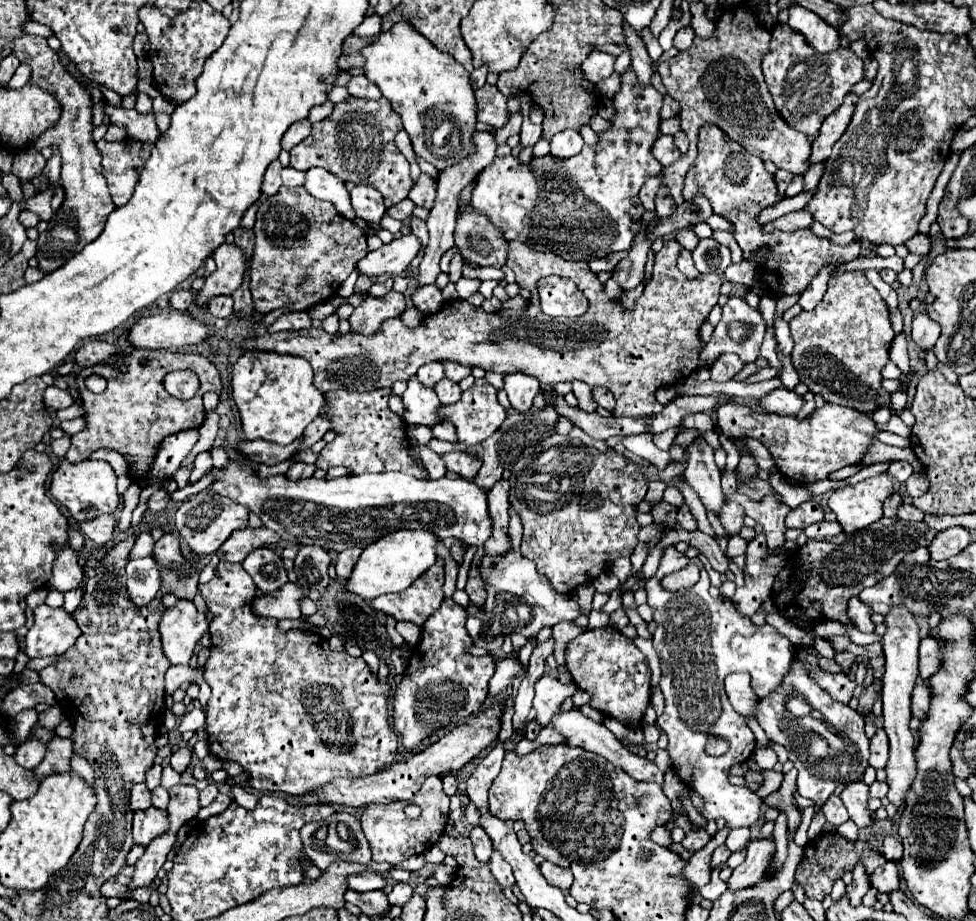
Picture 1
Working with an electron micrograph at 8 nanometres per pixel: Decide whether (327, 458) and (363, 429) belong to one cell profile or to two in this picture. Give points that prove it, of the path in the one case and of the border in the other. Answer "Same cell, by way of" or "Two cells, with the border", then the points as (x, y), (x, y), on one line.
Same cell, by way of (348, 433)

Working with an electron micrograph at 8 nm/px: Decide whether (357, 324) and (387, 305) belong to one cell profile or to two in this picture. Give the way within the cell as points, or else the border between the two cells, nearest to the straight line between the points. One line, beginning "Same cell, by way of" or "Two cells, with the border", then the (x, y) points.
Same cell, by way of (376, 316)

